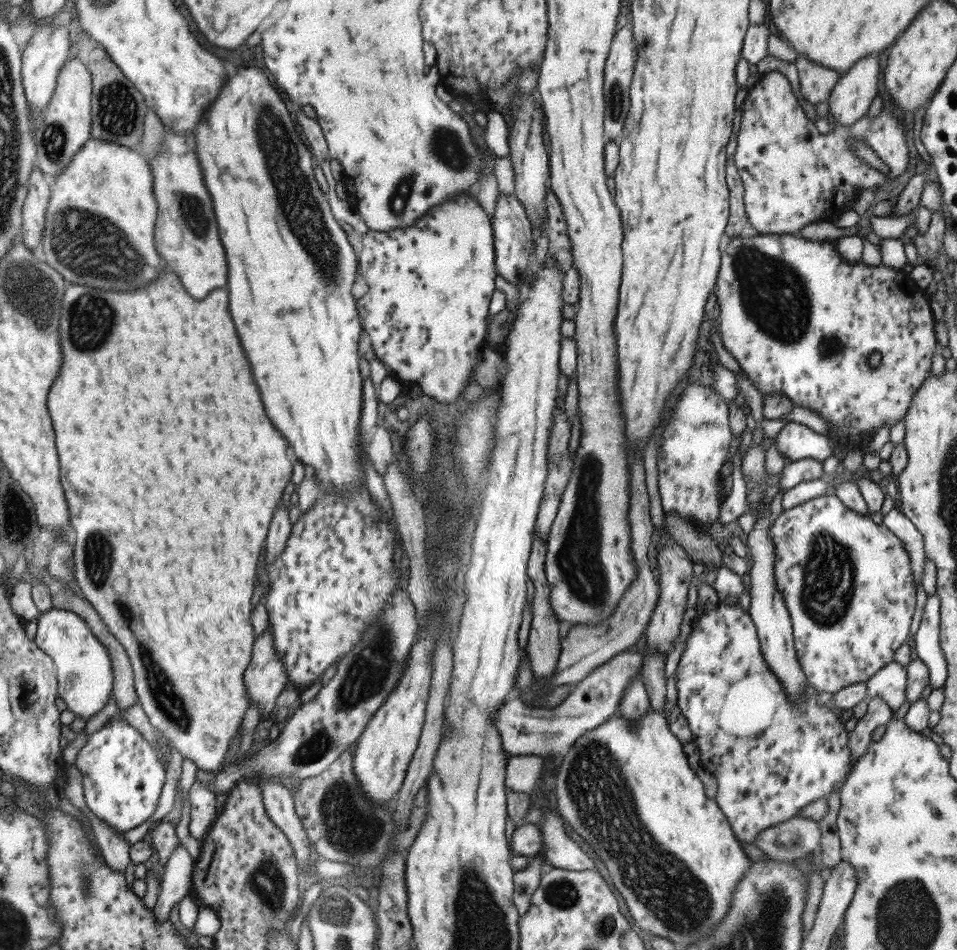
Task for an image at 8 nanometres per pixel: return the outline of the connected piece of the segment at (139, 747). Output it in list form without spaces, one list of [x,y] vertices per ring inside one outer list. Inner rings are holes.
[[[103,720],[77,753],[74,765],[81,774],[87,808],[115,830],[131,830],[143,824],[157,808],[166,773],[152,746],[124,720]]]

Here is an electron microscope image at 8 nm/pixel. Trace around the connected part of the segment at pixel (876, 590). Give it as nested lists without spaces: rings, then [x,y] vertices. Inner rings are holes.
[[[835,494],[821,495],[810,498],[790,509],[783,509],[769,527],[770,541],[774,546],[774,583],[781,593],[792,626],[793,648],[797,664],[805,676],[806,682],[820,692],[837,692],[843,687],[865,683],[875,672],[893,661],[895,650],[905,642],[909,634],[909,623],[915,610],[915,585],[911,576],[909,557],[903,548],[903,543],[882,524],[877,525],[869,519],[868,514],[857,514],[849,510]]]

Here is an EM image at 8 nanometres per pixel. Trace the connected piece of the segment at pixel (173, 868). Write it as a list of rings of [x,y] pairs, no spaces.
[[[184,848],[175,849],[166,858],[160,891],[152,908],[155,923],[165,922],[169,917],[171,907],[188,894],[193,865],[194,861]]]

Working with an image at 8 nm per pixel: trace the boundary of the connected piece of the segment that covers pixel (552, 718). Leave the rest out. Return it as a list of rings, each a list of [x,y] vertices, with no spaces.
[[[618,653],[589,672],[579,683],[572,684],[565,700],[551,710],[528,708],[518,696],[510,697],[497,707],[493,715],[493,725],[497,728],[502,750],[511,756],[535,754],[543,757],[551,754],[562,757],[577,737],[618,713],[623,689],[633,678],[641,677],[641,668],[641,654]]]

